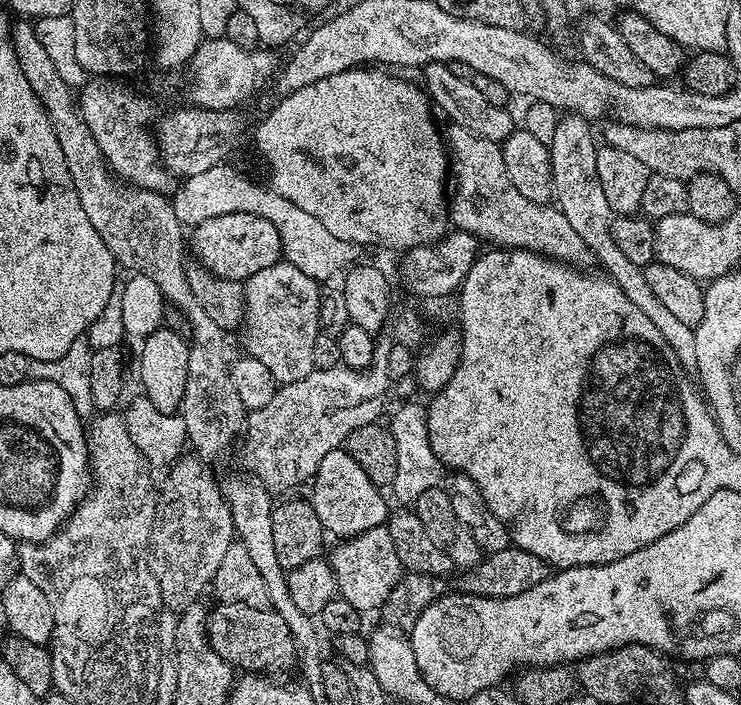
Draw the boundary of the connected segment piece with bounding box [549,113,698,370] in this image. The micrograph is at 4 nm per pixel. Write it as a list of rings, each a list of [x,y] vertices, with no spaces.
[[[565,113],[557,124],[555,135],[549,146],[551,154],[551,174],[553,195],[560,209],[566,218],[570,221],[570,227],[578,234],[582,234],[582,242],[586,242],[586,246],[591,250],[595,263],[601,264],[603,271],[611,278],[611,280],[620,287],[622,294],[626,294],[626,298],[630,298],[630,302],[634,302],[634,306],[638,306],[638,310],[642,310],[642,314],[646,314],[646,318],[650,318],[650,322],[654,322],[654,326],[658,330],[662,330],[662,338],[666,338],[666,342],[670,342],[670,348],[674,350],[674,354],[678,354],[680,365],[689,370],[695,369],[698,362],[698,346],[696,345],[696,329],[686,326],[686,322],[682,322],[670,311],[660,299],[658,294],[650,291],[650,286],[646,282],[646,274],[643,267],[634,262],[630,262],[630,258],[626,258],[626,254],[622,254],[618,244],[614,242],[614,234],[612,233],[612,222],[614,214],[610,210],[610,204],[606,199],[606,194],[602,189],[602,182],[599,181],[597,172],[597,141],[594,142],[594,134],[591,130],[591,123],[576,113]]]

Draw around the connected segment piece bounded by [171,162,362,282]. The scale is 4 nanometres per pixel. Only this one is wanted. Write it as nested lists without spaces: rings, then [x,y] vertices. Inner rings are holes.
[[[228,162],[215,164],[210,166],[210,170],[202,170],[202,174],[194,174],[183,181],[184,189],[177,196],[171,197],[174,214],[178,214],[181,222],[188,226],[195,226],[206,222],[206,218],[214,218],[222,214],[234,214],[235,212],[266,218],[266,222],[274,222],[274,230],[278,230],[283,259],[289,264],[298,266],[298,270],[302,270],[302,274],[310,274],[310,278],[321,282],[327,282],[335,272],[341,271],[340,273],[343,273],[345,269],[355,265],[361,259],[361,245],[351,244],[342,238],[334,238],[334,234],[330,234],[330,230],[326,230],[326,226],[322,226],[322,222],[318,222],[318,218],[314,218],[314,214],[306,214],[306,210],[298,210],[298,206],[294,206],[294,202],[282,198],[280,192],[268,186],[263,188],[262,185],[255,184],[250,177],[243,176],[238,169],[231,168],[230,165],[231,163]]]

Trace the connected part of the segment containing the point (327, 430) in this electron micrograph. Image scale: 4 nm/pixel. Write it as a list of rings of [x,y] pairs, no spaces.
[[[377,343],[376,356],[372,359],[372,364],[369,368],[362,369],[361,372],[343,366],[337,366],[335,368],[316,368],[310,374],[306,374],[306,378],[298,378],[298,382],[279,385],[278,391],[274,394],[274,398],[270,398],[270,402],[267,406],[262,406],[258,410],[248,412],[242,436],[243,439],[248,439],[244,444],[244,456],[248,459],[249,466],[252,467],[249,468],[251,475],[257,477],[261,483],[264,484],[265,488],[271,490],[273,493],[284,492],[287,488],[296,488],[303,480],[304,483],[311,481],[312,477],[316,475],[318,466],[322,466],[322,458],[326,458],[326,454],[330,454],[330,450],[341,447],[341,445],[347,441],[349,434],[354,430],[358,430],[358,426],[377,423],[377,421],[381,419],[380,415],[384,412],[384,403],[388,400],[388,387],[390,387],[388,371],[386,370],[388,350],[389,345],[387,343]]]

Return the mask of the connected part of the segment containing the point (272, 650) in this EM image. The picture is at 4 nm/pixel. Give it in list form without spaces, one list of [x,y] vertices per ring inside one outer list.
[[[217,603],[217,608],[213,607],[208,614],[208,641],[215,652],[228,661],[229,664],[237,669],[248,668],[252,674],[280,674],[276,672],[288,672],[297,667],[298,653],[296,643],[288,624],[282,622],[282,618],[278,613],[273,612],[268,606],[254,606],[247,603],[225,604]]]

